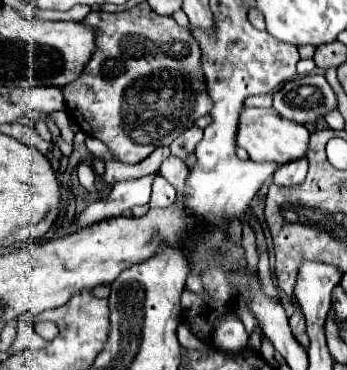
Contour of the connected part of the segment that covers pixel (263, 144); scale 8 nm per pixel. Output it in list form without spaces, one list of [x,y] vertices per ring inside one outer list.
[[[261,107],[241,109],[239,127],[237,127],[237,145],[249,153],[251,161],[275,161],[283,165],[293,159],[305,157],[307,139],[309,139],[309,131],[303,125],[279,117],[273,109],[261,109]]]

